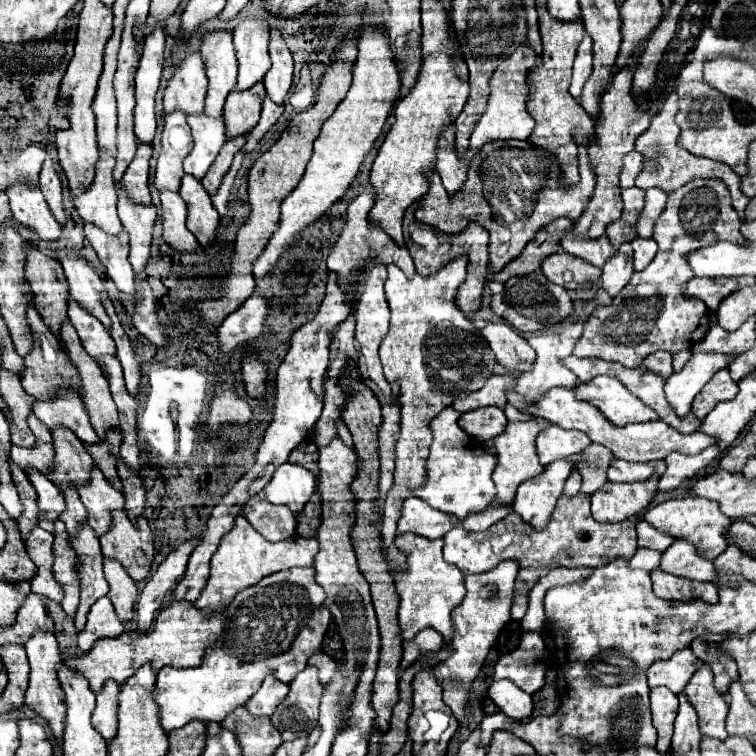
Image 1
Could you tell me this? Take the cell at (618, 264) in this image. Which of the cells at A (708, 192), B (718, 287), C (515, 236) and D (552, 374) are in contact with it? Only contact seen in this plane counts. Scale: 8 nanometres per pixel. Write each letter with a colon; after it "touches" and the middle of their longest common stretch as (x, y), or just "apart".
A: touches (625, 285)
B: apart
C: apart
D: touches (608, 293)

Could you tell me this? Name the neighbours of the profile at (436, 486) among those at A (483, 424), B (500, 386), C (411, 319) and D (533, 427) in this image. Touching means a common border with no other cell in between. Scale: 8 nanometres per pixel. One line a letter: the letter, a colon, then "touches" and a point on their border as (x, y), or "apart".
A: touches (473, 438)
B: touches (454, 409)
C: touches (428, 450)
D: touches (493, 481)

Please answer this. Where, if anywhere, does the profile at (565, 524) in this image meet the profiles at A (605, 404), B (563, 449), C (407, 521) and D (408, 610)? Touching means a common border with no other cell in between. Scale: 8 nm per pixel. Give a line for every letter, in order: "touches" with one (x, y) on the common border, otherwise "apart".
A: apart
B: apart
C: touches (448, 530)
D: touches (450, 562)

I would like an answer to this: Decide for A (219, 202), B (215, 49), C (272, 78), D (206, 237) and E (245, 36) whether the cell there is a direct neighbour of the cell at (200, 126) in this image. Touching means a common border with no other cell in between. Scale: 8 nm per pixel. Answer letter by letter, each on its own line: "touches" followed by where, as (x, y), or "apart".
A: apart
B: touches (211, 115)
C: apart
D: touches (193, 175)
E: apart

